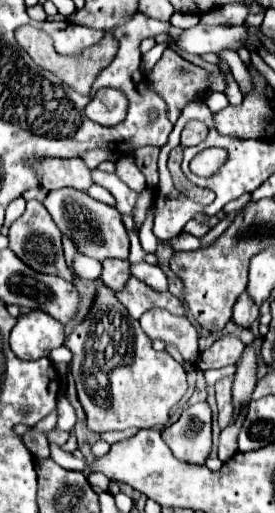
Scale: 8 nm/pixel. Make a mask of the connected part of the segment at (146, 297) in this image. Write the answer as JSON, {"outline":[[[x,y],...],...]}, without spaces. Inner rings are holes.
{"outline":[[[128,279],[126,287],[120,291],[114,291],[114,295],[118,297],[118,301],[128,309],[128,313],[134,319],[140,319],[140,315],[152,307],[164,307],[174,315],[184,315],[184,305],[168,293],[156,293],[154,289],[150,289],[146,283],[138,281],[138,279]]]}

